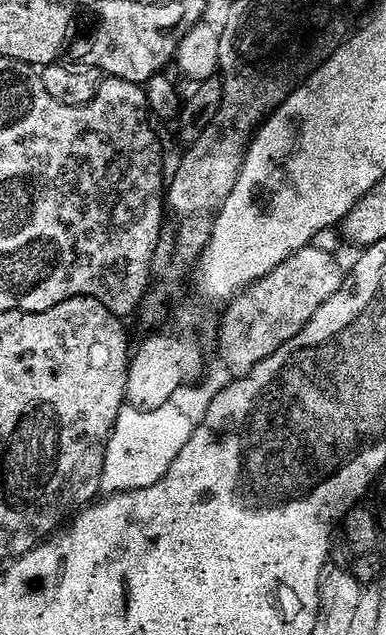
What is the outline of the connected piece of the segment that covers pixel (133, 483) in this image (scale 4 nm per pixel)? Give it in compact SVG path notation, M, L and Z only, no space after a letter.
M171 402L154 410L131 406L121 408L112 433L104 443L100 492L133 492L136 488L148 488L154 482L158 482L162 474L166 474L170 462L178 458L178 450L186 446L189 431L189 421Z

